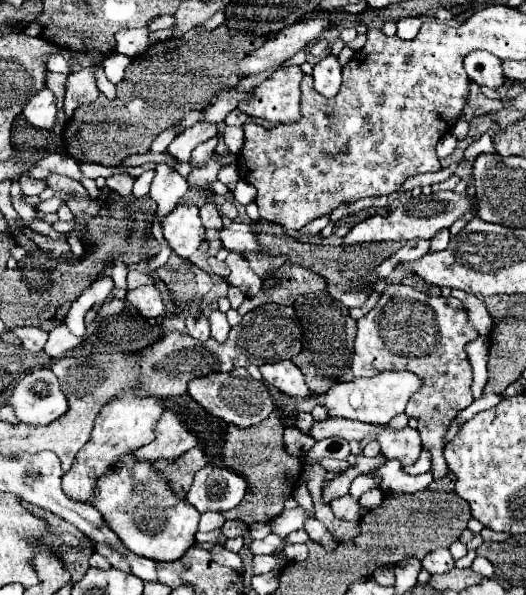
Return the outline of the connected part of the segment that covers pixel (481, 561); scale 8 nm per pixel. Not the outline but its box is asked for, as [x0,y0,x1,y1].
[471,556,494,578]

